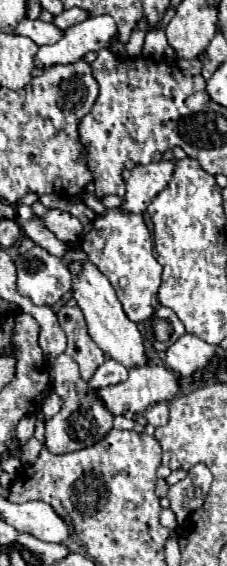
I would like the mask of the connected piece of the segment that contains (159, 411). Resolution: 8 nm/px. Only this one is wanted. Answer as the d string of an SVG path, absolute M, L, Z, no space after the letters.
M153 404L147 408L145 412L145 418L149 424L153 424L155 428L157 426L165 426L167 420L169 420L169 410L167 410L167 404Z

